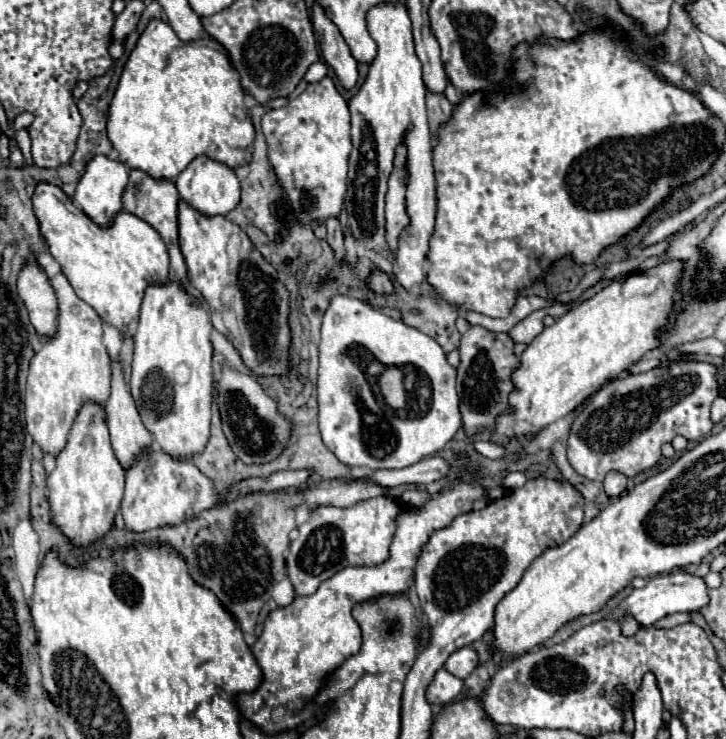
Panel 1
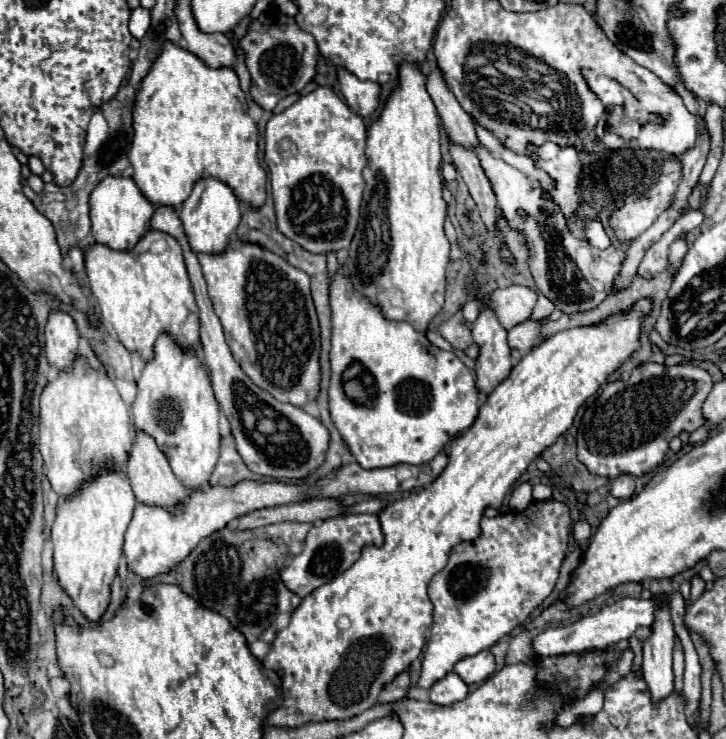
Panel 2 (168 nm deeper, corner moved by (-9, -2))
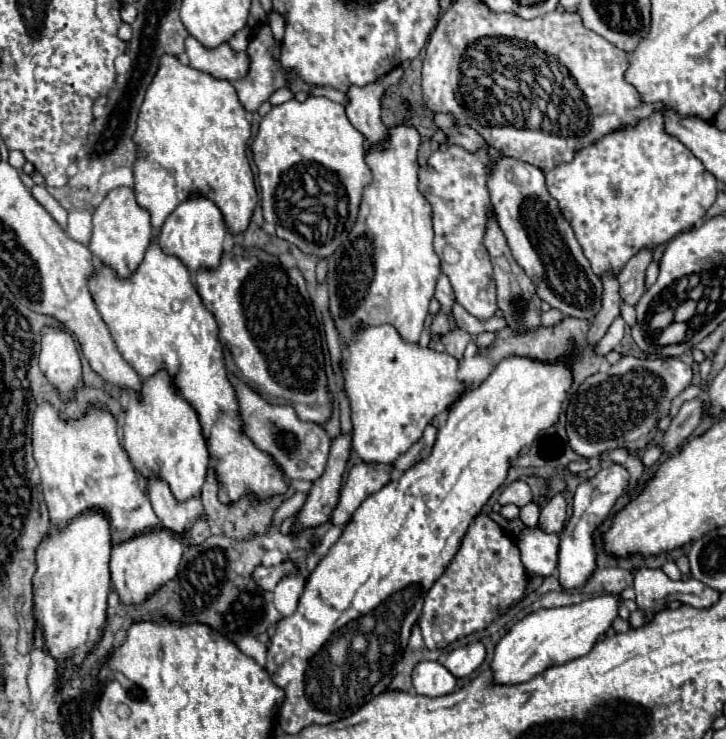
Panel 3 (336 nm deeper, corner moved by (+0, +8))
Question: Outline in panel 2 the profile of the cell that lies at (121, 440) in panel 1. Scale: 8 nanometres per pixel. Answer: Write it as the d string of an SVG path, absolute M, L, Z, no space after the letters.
M136 432L126 474L128 474L130 486L134 490L134 496L140 504L160 506L168 512L176 512L178 506L182 506L182 502L186 500L188 490L182 488L182 484L178 484L178 478L172 474L172 468L166 460L164 452L154 444L154 440L150 440L150 436L142 436L142 432Z

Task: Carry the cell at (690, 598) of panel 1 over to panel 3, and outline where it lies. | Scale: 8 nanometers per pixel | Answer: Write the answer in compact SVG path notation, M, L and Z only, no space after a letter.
M603 594L589 600L583 600L573 606L537 610L523 620L519 620L497 644L495 656L491 662L493 682L497 684L521 684L541 674L545 668L553 664L565 664L573 658L585 656L599 636L603 636L613 620L619 616L621 596L619 594Z

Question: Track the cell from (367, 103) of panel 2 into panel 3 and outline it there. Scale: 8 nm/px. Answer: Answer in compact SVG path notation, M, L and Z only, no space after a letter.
M397 66L389 74L377 78L377 82L371 82L369 86L351 86L345 92L347 118L371 144L387 138L387 128L381 124L381 96L389 86L397 84L401 76L403 68Z

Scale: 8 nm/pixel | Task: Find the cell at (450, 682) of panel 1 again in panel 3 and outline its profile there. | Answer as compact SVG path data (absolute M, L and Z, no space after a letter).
M419 662L413 670L413 688L423 696L445 696L457 686L457 678L441 662Z

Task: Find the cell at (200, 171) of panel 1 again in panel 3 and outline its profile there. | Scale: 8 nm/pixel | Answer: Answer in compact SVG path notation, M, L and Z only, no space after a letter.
M189 194L189 198L185 198L185 202L181 202L181 206L177 206L165 220L159 232L159 244L167 254L177 256L191 272L195 272L199 268L215 268L219 264L225 234L227 228L219 206L203 194Z

